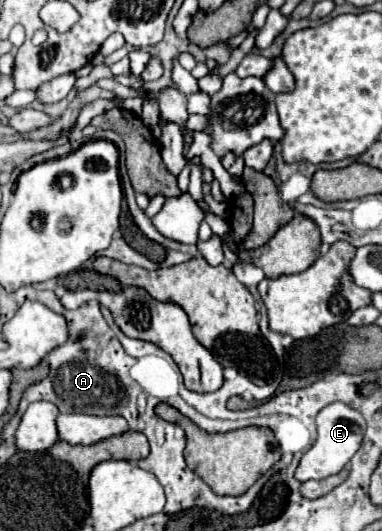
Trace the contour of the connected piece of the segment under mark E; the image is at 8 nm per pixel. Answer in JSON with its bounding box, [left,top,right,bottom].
[295,402,365,482]

